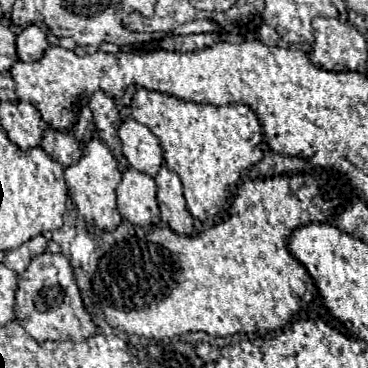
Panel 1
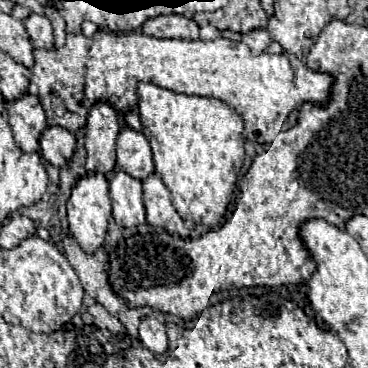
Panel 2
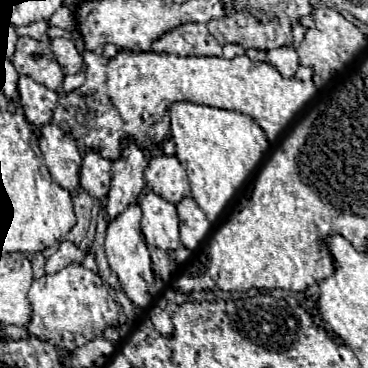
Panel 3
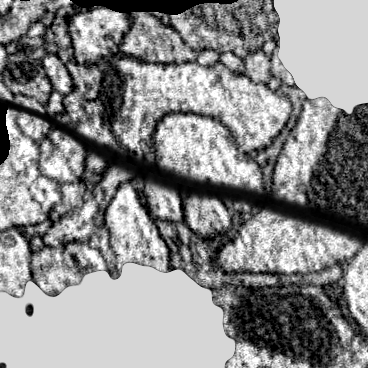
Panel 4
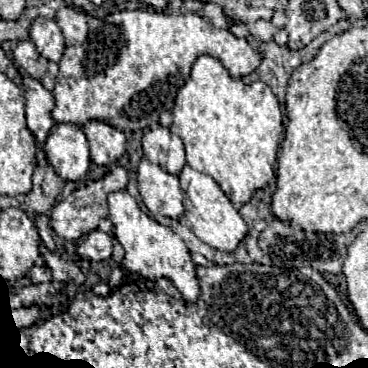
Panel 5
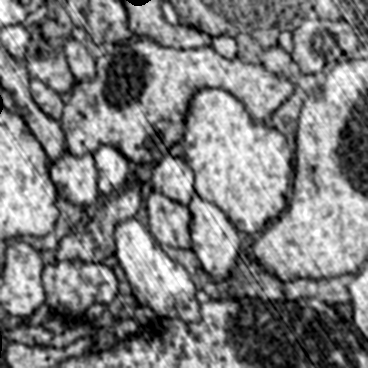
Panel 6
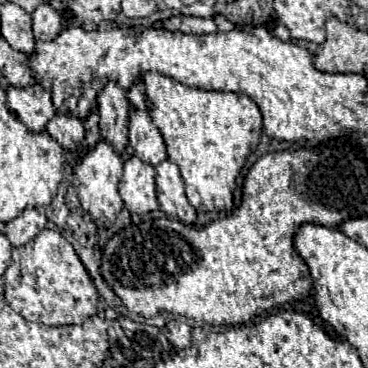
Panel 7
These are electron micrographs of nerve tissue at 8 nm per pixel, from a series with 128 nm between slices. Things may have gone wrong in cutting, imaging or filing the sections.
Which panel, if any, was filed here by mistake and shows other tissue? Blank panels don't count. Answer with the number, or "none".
none

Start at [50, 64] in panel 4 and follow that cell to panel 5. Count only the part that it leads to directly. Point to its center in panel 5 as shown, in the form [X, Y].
[74, 25]

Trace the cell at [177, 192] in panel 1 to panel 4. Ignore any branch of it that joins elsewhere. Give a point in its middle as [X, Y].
[207, 216]

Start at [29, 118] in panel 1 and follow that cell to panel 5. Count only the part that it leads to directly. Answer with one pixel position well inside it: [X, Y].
[67, 151]

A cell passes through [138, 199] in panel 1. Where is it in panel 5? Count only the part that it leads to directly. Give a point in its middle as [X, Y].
[161, 192]

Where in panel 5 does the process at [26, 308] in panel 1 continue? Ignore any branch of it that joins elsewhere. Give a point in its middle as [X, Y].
[95, 246]

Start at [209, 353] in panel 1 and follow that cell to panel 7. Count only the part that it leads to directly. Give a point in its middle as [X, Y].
[180, 333]

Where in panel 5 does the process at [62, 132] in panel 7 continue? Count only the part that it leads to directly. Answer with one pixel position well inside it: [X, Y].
[107, 143]

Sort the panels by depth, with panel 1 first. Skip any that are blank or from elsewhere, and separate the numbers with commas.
1, 7, 2, 3, 4, 6, 5

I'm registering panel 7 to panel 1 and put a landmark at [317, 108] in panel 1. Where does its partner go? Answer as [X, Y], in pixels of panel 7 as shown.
[320, 104]

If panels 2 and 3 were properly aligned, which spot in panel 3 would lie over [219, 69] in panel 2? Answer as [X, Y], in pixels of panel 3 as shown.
[247, 84]

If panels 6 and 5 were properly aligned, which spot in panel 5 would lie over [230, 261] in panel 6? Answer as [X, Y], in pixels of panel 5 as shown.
[216, 224]

